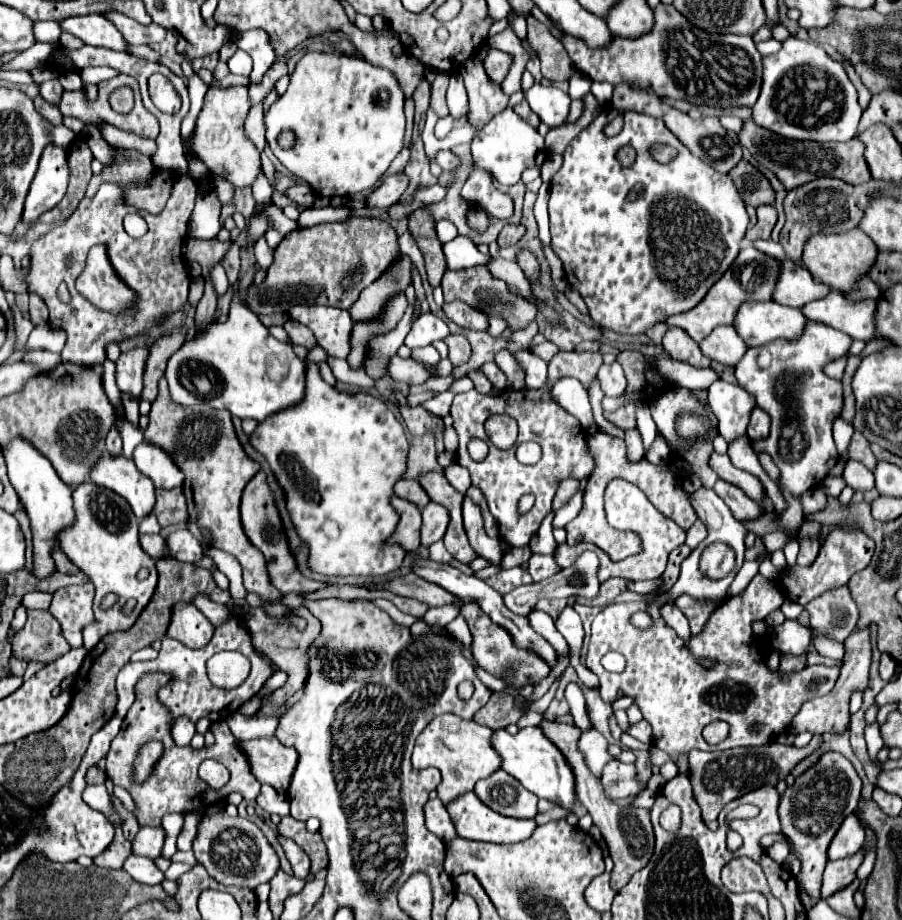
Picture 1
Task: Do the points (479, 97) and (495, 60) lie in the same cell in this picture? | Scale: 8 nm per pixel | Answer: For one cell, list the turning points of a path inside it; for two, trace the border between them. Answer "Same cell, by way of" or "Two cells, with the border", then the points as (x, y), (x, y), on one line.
Two cells, with the border (483, 62), (484, 69), (487, 71), (488, 77), (494, 83), (501, 84)

